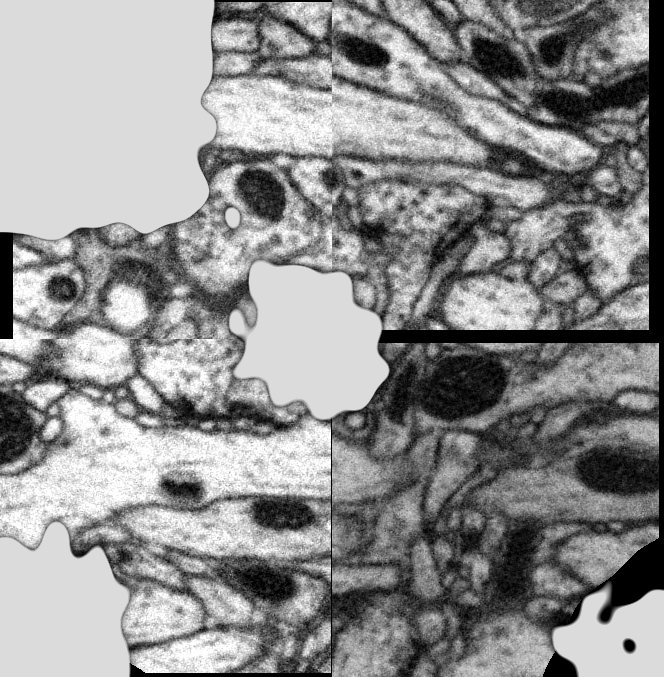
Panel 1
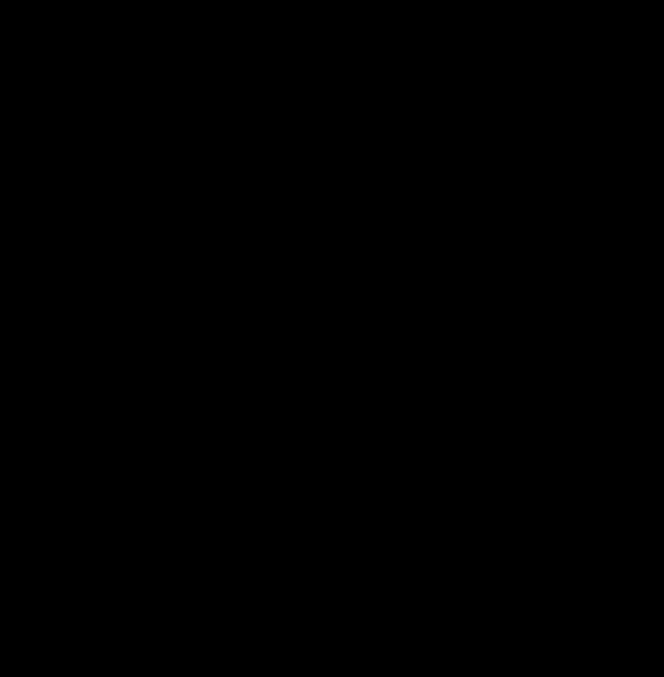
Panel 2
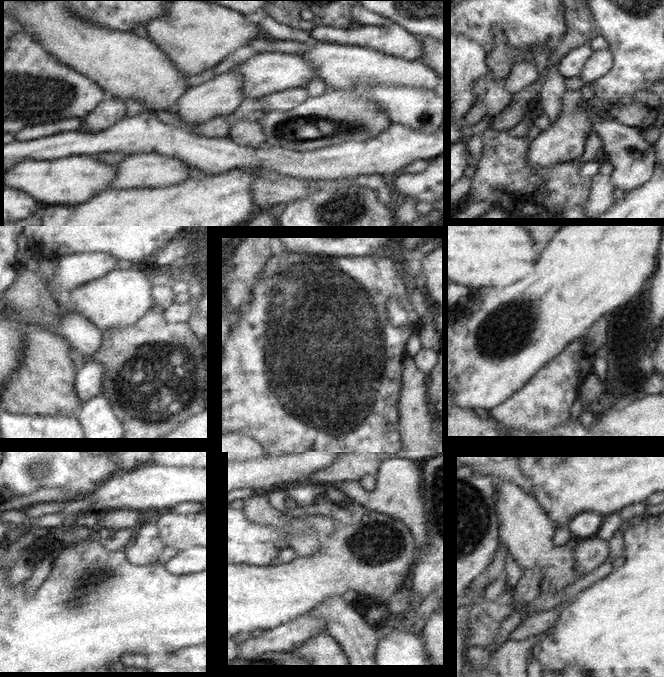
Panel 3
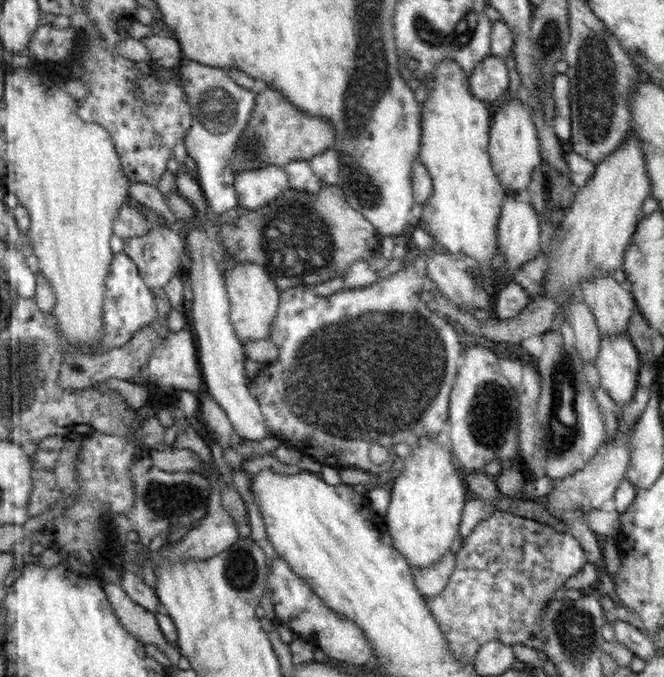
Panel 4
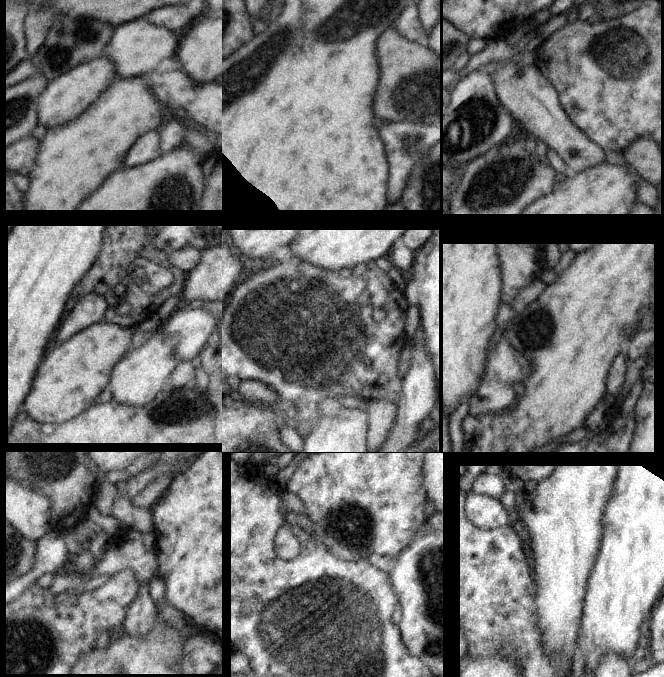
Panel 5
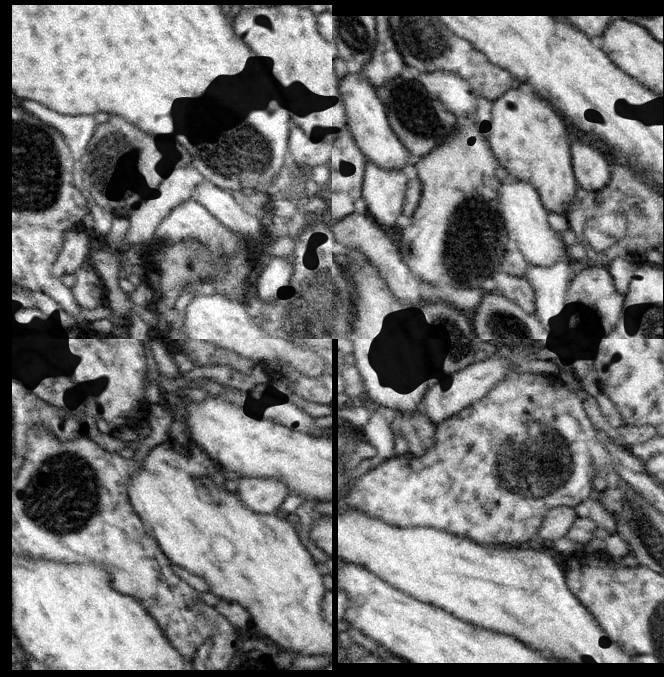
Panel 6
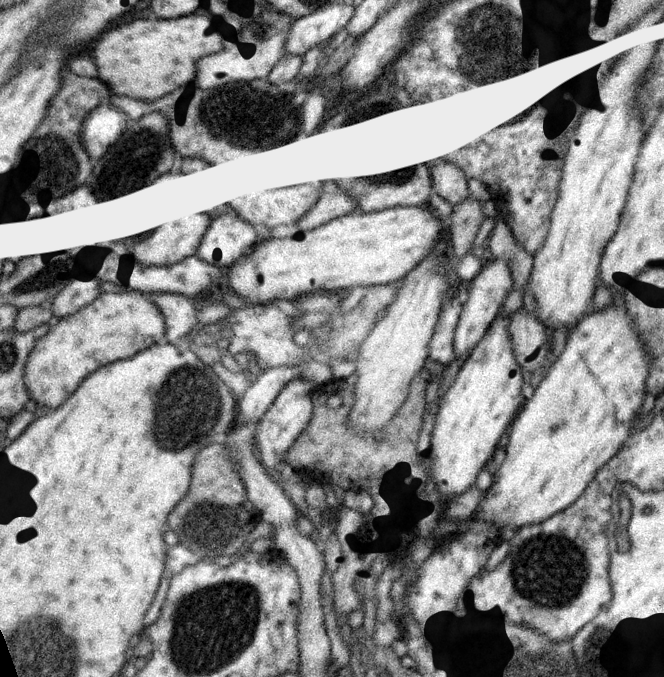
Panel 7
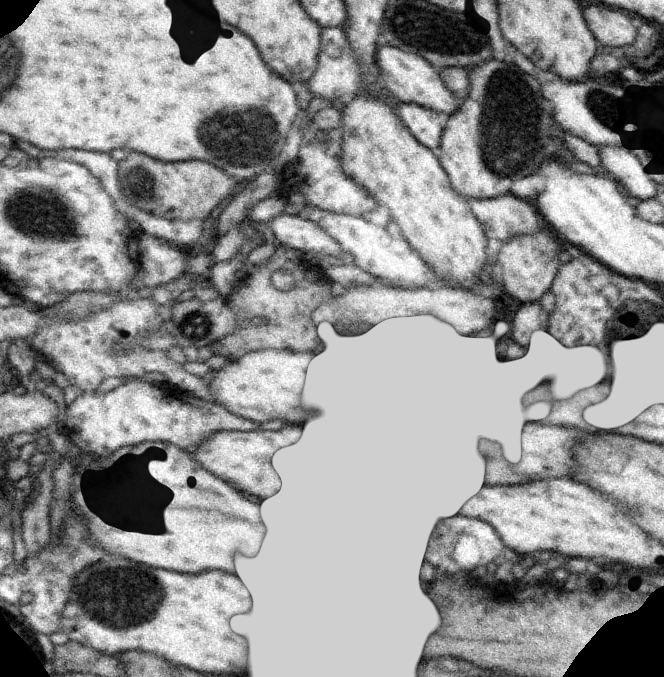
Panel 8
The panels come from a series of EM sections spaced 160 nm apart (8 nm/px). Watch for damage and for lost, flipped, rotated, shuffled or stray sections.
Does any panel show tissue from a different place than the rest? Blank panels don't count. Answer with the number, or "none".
none

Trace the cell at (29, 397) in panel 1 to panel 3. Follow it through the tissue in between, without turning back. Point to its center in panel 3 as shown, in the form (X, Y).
(148, 547)

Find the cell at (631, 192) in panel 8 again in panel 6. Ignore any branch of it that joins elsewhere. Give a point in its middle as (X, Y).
(550, 286)

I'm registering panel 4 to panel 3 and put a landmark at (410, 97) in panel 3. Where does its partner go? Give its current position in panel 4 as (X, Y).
(593, 464)

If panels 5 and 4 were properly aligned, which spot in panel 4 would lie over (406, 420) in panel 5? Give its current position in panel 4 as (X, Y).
(242, 401)

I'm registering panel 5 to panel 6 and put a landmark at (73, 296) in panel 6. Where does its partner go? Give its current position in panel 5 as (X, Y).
(133, 563)

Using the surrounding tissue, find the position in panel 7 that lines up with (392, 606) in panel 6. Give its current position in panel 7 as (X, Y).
(646, 201)

